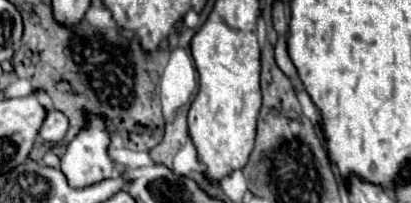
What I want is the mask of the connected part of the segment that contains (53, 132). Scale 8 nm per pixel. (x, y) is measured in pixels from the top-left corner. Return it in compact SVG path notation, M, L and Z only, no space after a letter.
M50 108L48 114L46 114L46 120L44 120L42 128L40 128L40 138L46 140L46 142L56 144L56 142L64 140L66 130L68 130L68 118L62 112Z

